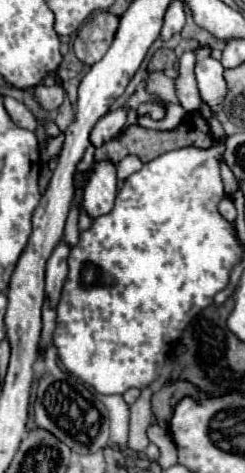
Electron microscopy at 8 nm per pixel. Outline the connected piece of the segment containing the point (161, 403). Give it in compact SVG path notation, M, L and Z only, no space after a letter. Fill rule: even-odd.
M179 381L179 385L165 383L165 387L153 395L153 413L157 417L159 427L163 429L169 427L177 403L185 397L191 397L193 401L199 403L199 391L193 385L187 385L187 381Z

